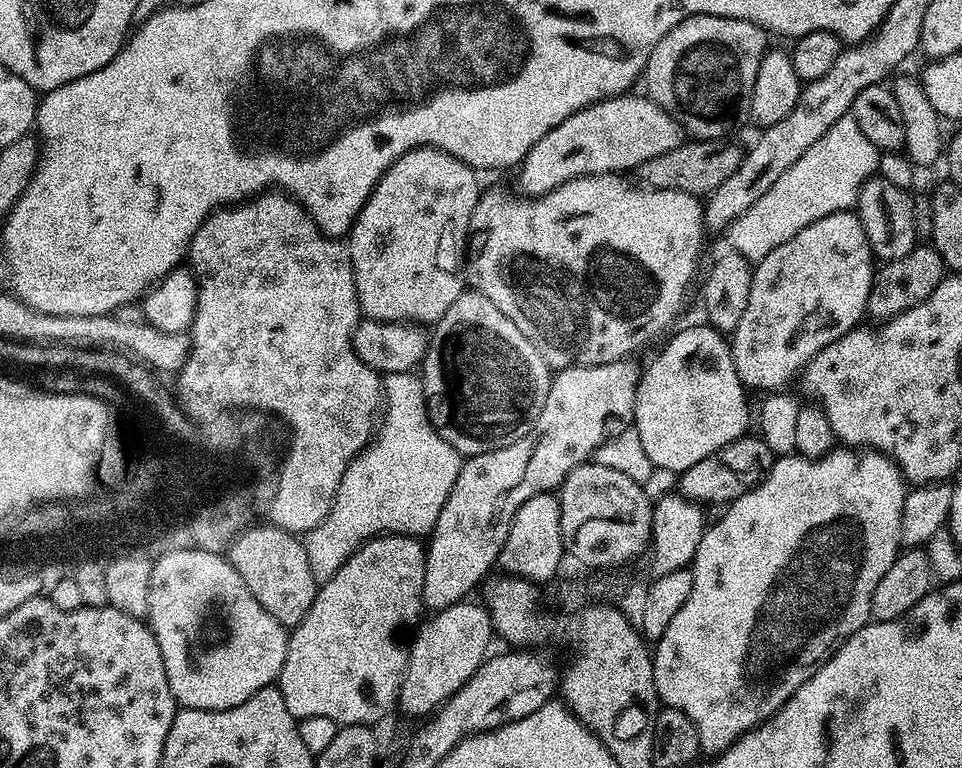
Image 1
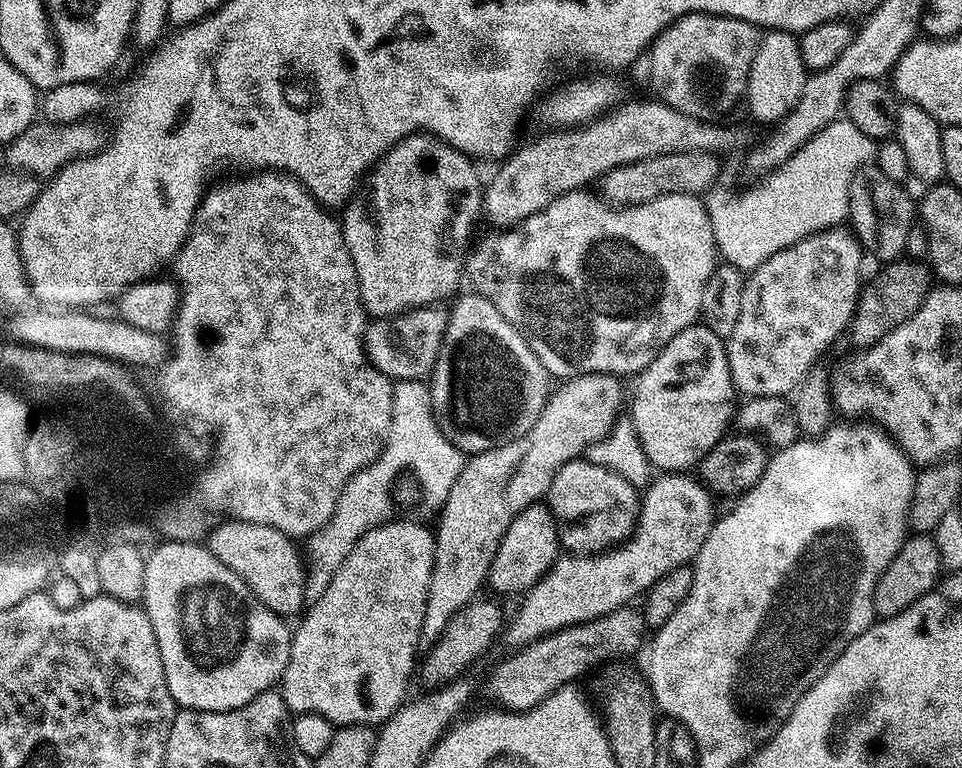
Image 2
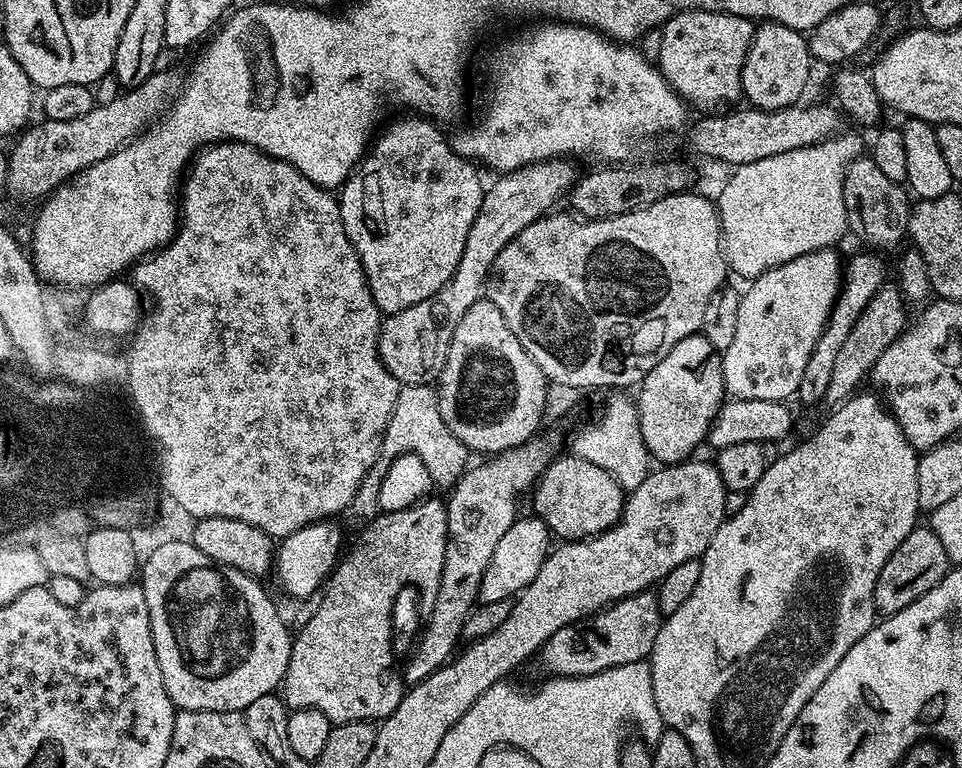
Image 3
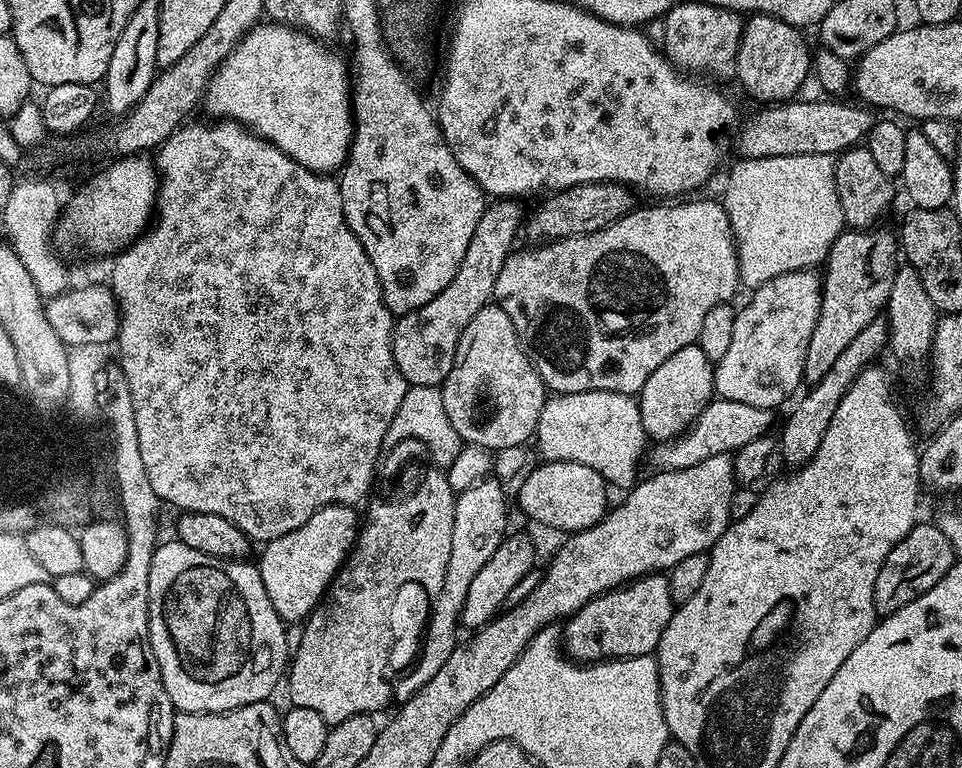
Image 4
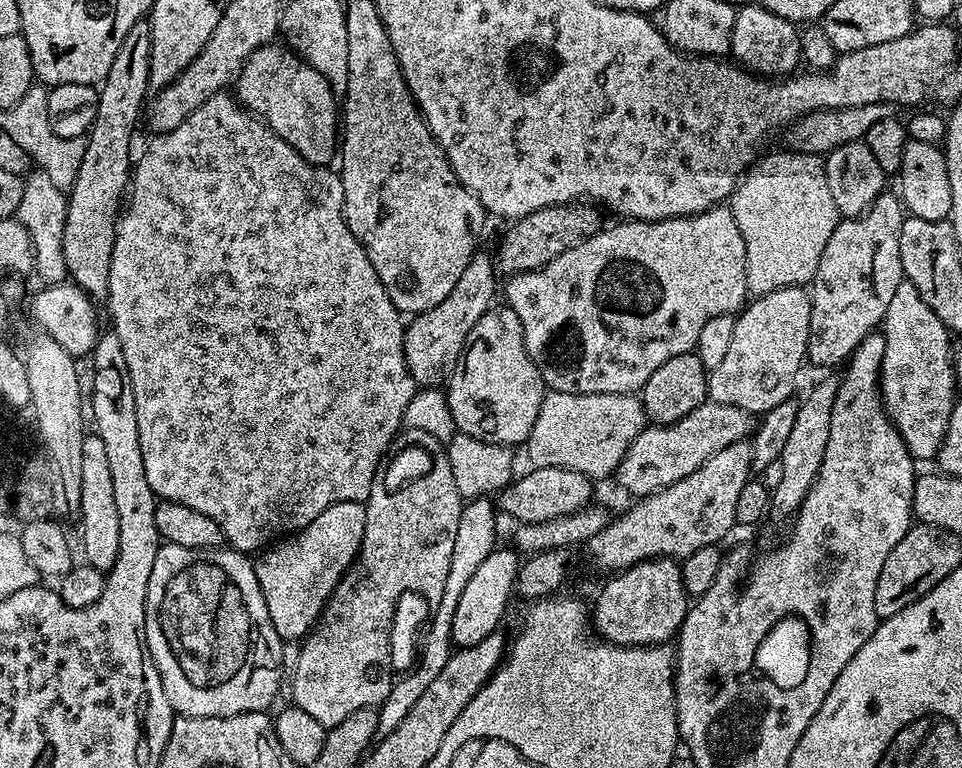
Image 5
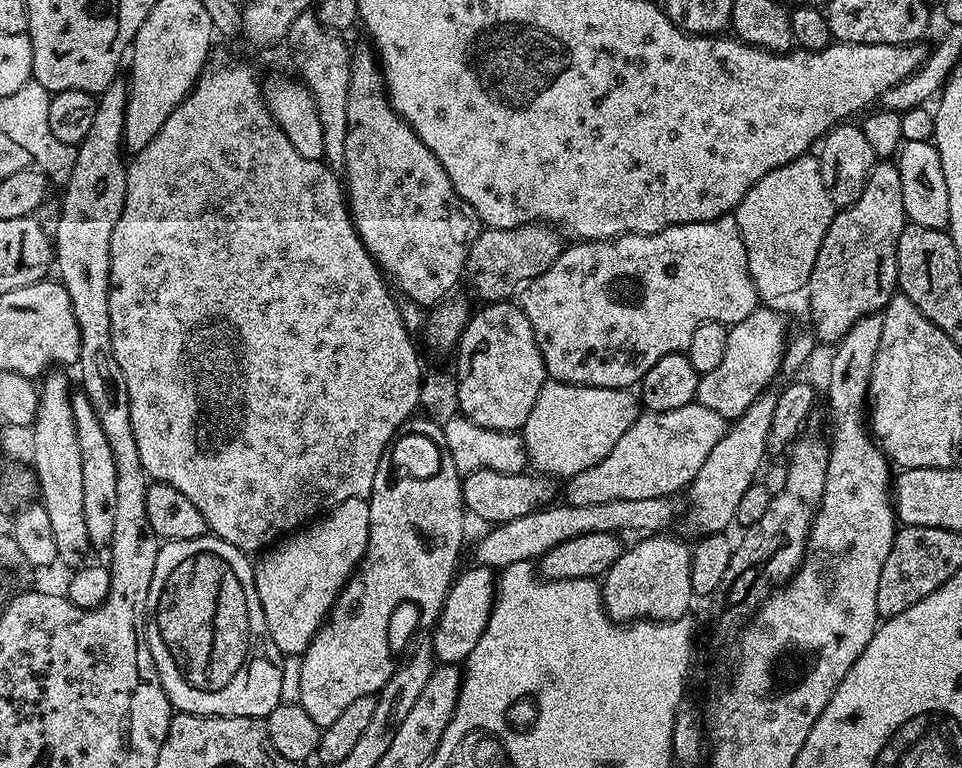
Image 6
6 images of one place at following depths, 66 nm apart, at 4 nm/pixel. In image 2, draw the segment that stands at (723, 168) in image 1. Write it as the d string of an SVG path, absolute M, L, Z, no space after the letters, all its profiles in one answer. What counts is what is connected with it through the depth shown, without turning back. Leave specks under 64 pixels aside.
M711 152L658 154L654 158L646 158L633 164L623 164L610 170L605 176L600 177L598 192L613 206L645 204L666 194L700 196L719 178L720 160L719 155Z

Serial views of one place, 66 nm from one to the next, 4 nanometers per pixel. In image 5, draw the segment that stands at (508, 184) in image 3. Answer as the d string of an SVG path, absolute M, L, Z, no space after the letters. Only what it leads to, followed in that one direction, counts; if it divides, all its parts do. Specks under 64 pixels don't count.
M478 250L466 262L466 270L458 278L458 283L446 299L438 302L425 312L415 313L407 321L404 329L404 357L418 386L440 386L447 381L456 369L458 358L464 349L466 334L474 330L474 322L482 318L489 308L493 307L495 296L498 296L498 284L496 288L496 276L498 277L498 265L491 255L484 250Z

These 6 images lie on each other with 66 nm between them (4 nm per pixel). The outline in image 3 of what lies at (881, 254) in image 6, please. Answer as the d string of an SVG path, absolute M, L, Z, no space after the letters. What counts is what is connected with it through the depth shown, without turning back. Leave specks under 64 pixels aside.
M860 250L852 257L847 257L842 268L842 279L840 281L840 293L832 307L832 313L828 319L828 325L822 330L814 350L810 354L810 362L806 362L806 371L802 373L802 382L798 386L796 396L804 404L820 404L826 394L826 386L830 386L830 378L834 371L834 362L838 358L838 353L850 335L850 330L858 318L862 318L862 310L878 294L878 290L885 287L884 280L884 260L883 255L872 250Z

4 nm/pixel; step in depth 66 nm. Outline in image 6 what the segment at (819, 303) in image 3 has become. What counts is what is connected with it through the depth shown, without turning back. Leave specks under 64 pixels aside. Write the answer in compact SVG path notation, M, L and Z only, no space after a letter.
M758 306L749 316L742 318L742 322L729 327L722 363L701 375L695 403L706 406L706 410L714 410L714 414L724 415L724 419L731 422L771 389L768 387L772 379L784 364L786 337L789 335L787 318L772 308L775 307Z

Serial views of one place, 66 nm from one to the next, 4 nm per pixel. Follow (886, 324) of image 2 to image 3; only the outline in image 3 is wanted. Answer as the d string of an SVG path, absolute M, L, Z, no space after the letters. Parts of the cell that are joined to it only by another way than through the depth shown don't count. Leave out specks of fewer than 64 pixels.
M896 286L882 287L878 290L878 294L874 294L874 298L870 298L866 310L862 310L862 318L858 318L858 322L854 322L850 335L839 350L838 358L834 362L830 386L826 386L826 394L823 399L825 405L839 405L861 387L859 384L866 380L871 373L874 362L878 362L878 358L882 358L886 346L894 343L904 332L906 327L904 308L906 309L906 301L900 295L899 287Z

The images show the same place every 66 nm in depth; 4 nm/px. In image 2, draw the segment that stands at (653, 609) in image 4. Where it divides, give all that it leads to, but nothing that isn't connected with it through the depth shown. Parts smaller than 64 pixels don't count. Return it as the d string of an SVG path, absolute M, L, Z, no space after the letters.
M625 606L614 610L608 616L592 620L589 624L575 624L569 628L563 628L557 632L551 632L549 636L542 637L525 646L517 648L488 676L484 684L484 692L493 700L493 705L510 712L525 712L534 706L538 706L547 696L554 694L560 688L567 688L577 683L579 676L587 674L591 668L599 666L603 660L620 660L623 656L632 656L640 647L643 649L646 644L646 625L644 614L639 607Z

